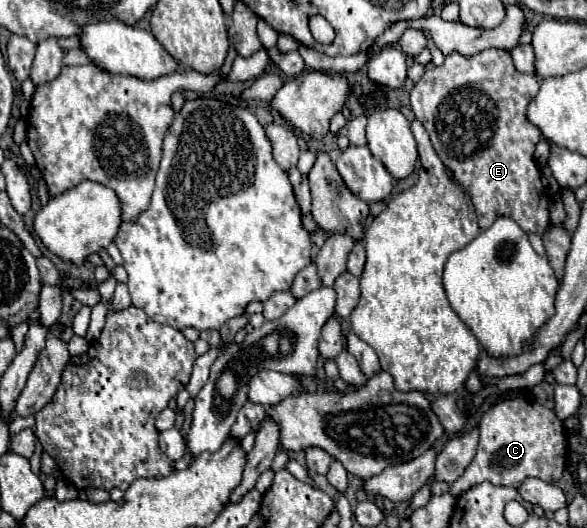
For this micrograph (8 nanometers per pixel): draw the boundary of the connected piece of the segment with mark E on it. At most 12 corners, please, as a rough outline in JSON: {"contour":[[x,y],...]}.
{"contour":[[450,53],[410,93],[480,229],[548,229],[538,77]]}

